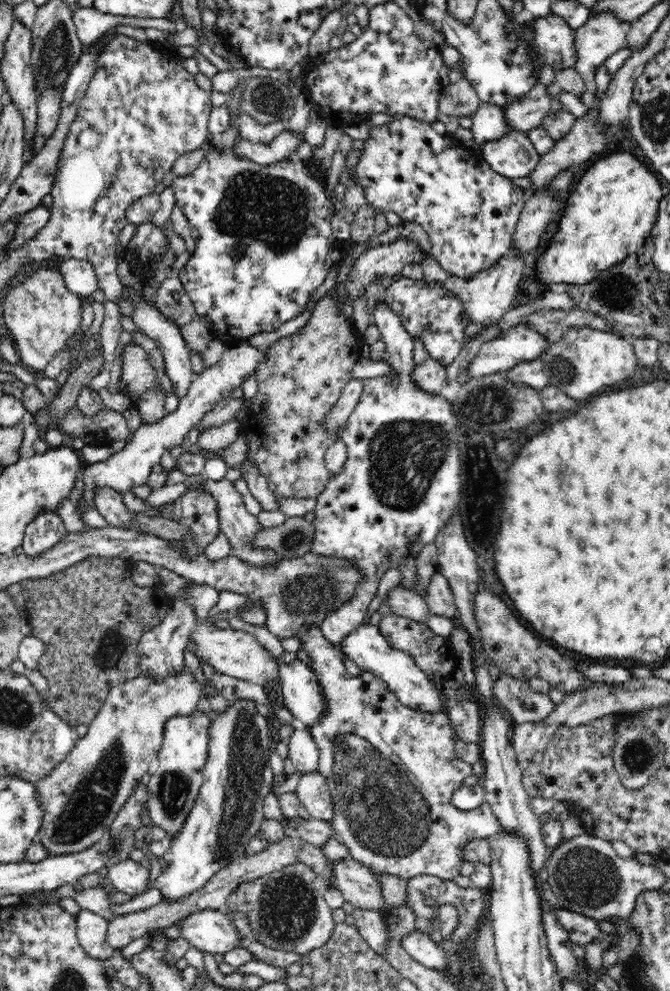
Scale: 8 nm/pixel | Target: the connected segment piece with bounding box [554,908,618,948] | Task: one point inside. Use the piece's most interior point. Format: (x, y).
(581, 929)

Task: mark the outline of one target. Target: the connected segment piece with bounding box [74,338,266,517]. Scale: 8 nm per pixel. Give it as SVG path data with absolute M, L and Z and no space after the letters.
M225 338L224 340L227 350L222 356L222 360L216 366L206 368L202 374L196 375L188 389L187 396L179 402L178 408L174 412L167 413L162 420L154 424L143 422L135 430L132 440L126 443L121 450L113 453L104 461L89 464L83 470L84 486L82 486L79 499L74 502L75 512L80 517L84 516L86 508L95 506L94 496L96 496L96 491L102 487L124 494L124 492L133 491L139 486L148 485L152 470L154 466L157 466L156 464L159 464L162 454L166 450L178 446L184 440L184 436L192 430L206 412L214 410L222 402L229 400L234 388L238 388L242 384L244 376L253 377L256 374L256 368L264 360L266 350L261 351L250 348L245 338L240 340Z

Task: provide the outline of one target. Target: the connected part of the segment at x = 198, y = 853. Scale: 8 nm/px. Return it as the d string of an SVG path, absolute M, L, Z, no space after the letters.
M238 700L227 713L211 720L210 734L208 734L210 752L204 768L204 782L182 828L176 832L176 836L170 837L170 848L163 856L163 872L153 883L153 888L162 895L162 902L180 902L202 889L221 868L242 857L248 842L261 830L261 823L264 820L264 797L270 792L274 774L268 762L270 726L266 718L257 713L254 707L256 703L254 700Z

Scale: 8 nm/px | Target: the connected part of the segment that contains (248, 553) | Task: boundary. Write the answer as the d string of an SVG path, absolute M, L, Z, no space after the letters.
M195 477L186 485L189 488L188 490L194 488L196 491L207 492L215 500L219 528L223 530L231 544L230 555L236 555L238 558L258 566L271 565L279 560L269 550L262 552L261 550L257 550L257 548L249 546L249 540L253 537L253 534L256 534L263 527L258 523L256 516L248 513L248 510L244 506L244 501L242 501L242 494L236 491L232 482L227 480L215 482L211 479L202 480L201 482L199 477Z

